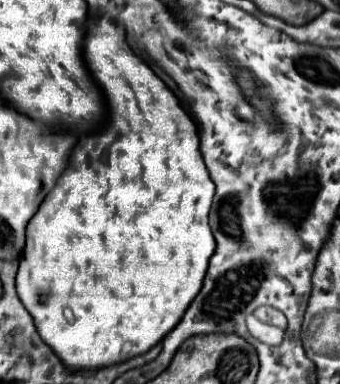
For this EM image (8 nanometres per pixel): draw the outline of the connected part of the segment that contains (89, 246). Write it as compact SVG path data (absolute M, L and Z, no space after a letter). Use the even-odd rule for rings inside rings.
M90 19L88 21L88 35L84 41L84 59L86 65L96 79L96 83L102 87L106 99L108 99L108 115L110 121L100 131L86 135L78 141L68 169L58 179L56 187L48 193L44 203L40 205L38 213L30 219L26 227L26 249L20 259L20 269L16 277L16 291L20 301L24 303L26 311L32 315L34 325L38 327L38 335L44 343L66 363L66 367L112 367L118 363L124 363L132 357L144 355L148 349L156 347L176 325L178 319L186 313L186 307L194 301L198 291L202 289L202 281L208 269L208 259L214 253L214 237L208 225L208 211L214 197L214 183L206 171L200 145L198 145L198 131L190 115L180 107L180 101L176 95L166 87L166 83L142 61L138 59L128 45L124 43L122 31L108 19ZM70 309L74 315L74 321L68 323L64 311Z

